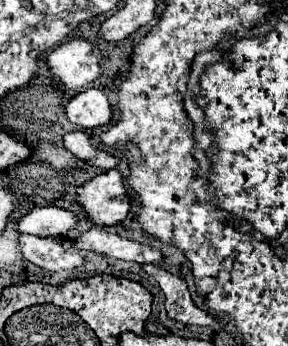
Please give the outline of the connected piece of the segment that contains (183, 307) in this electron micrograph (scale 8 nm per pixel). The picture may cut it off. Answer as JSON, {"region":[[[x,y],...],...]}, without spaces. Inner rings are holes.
{"region":[[[151,264],[143,266],[143,270],[151,274],[159,282],[161,290],[165,292],[165,308],[169,318],[183,324],[197,324],[197,326],[211,326],[217,322],[215,316],[195,306],[191,292],[187,288],[187,282],[183,278],[171,272],[165,272],[163,268],[155,268]]]}

